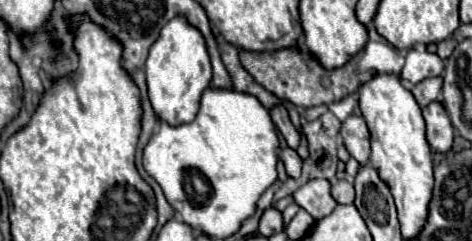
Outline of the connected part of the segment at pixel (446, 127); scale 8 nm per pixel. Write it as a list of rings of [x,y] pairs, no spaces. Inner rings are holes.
[[[433,101],[423,109],[423,117],[427,123],[427,141],[433,151],[449,151],[453,143],[453,125],[449,121],[447,109],[441,101]]]

